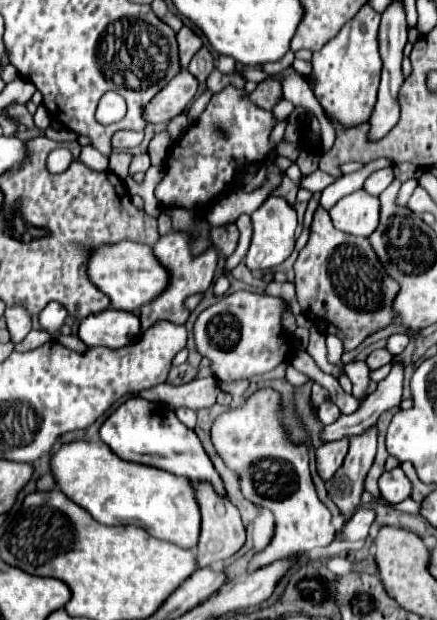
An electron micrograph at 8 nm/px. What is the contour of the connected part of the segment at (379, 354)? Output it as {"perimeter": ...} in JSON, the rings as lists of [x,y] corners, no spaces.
{"perimeter":[[[379,348],[379,350],[373,350],[373,352],[367,356],[367,366],[369,366],[371,370],[375,370],[375,368],[379,368],[379,366],[383,366],[383,364],[389,364],[391,360],[393,360],[393,356],[389,354],[389,350]]]}

